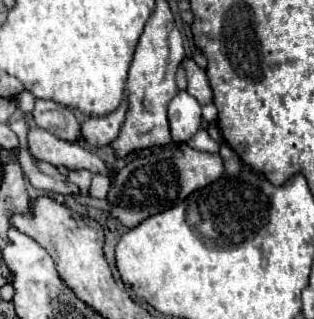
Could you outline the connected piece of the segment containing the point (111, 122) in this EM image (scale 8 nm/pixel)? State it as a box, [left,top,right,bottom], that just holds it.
[81,96,127,148]

